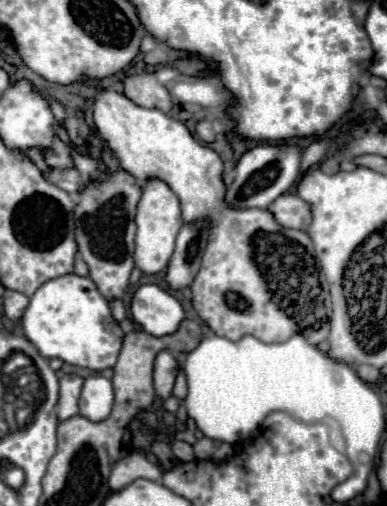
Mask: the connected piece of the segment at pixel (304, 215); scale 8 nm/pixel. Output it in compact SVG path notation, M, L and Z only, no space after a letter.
M282 194L266 208L280 226L294 230L308 230L310 226L310 206L296 194Z

